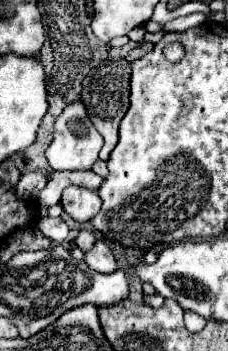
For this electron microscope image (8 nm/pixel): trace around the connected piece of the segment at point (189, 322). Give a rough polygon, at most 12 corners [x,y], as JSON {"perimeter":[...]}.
{"perimeter":[[185,312],[187,330],[203,330],[207,320],[197,312]]}

